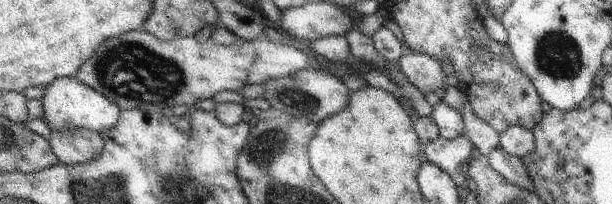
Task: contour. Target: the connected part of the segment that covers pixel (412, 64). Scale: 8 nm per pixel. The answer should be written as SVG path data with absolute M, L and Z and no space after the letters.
M414 52L403 54L398 65L408 80L422 92L437 92L446 84L442 65L431 56Z

